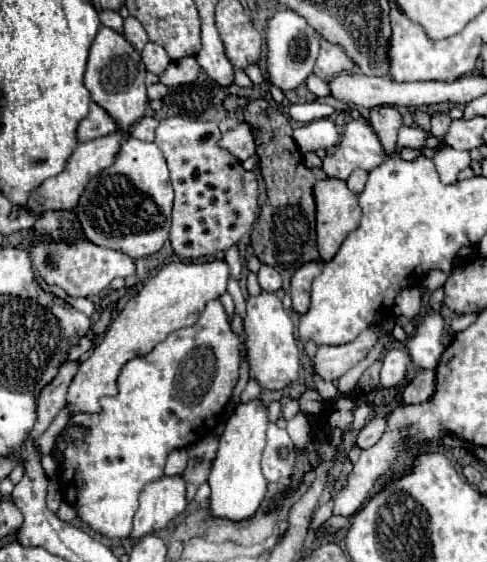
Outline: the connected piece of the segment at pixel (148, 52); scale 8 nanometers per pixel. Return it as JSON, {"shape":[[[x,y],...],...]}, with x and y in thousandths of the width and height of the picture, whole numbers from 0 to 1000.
{"shape":[[[310,73],[298,80],[290,101],[294,101],[294,112],[298,112],[302,126],[310,126],[310,130],[318,130],[318,133],[335,133],[335,126],[339,126],[343,116],[351,112],[343,91],[339,91],[331,80],[310,77]]]}

